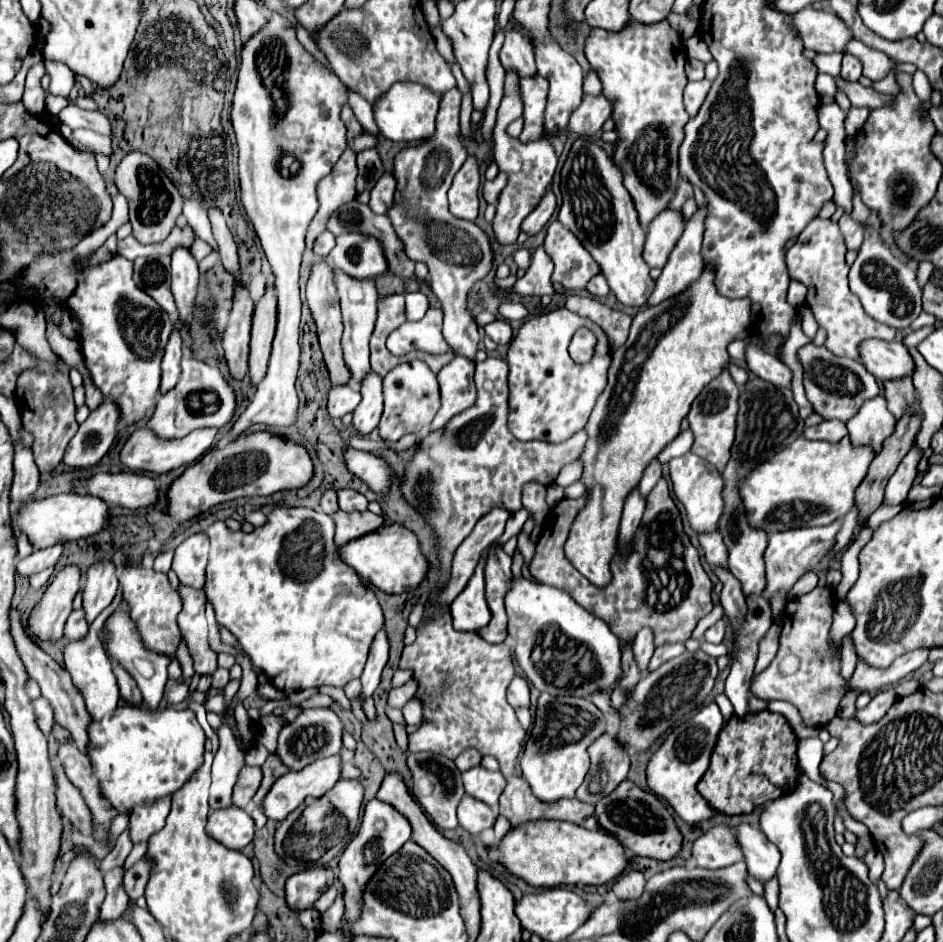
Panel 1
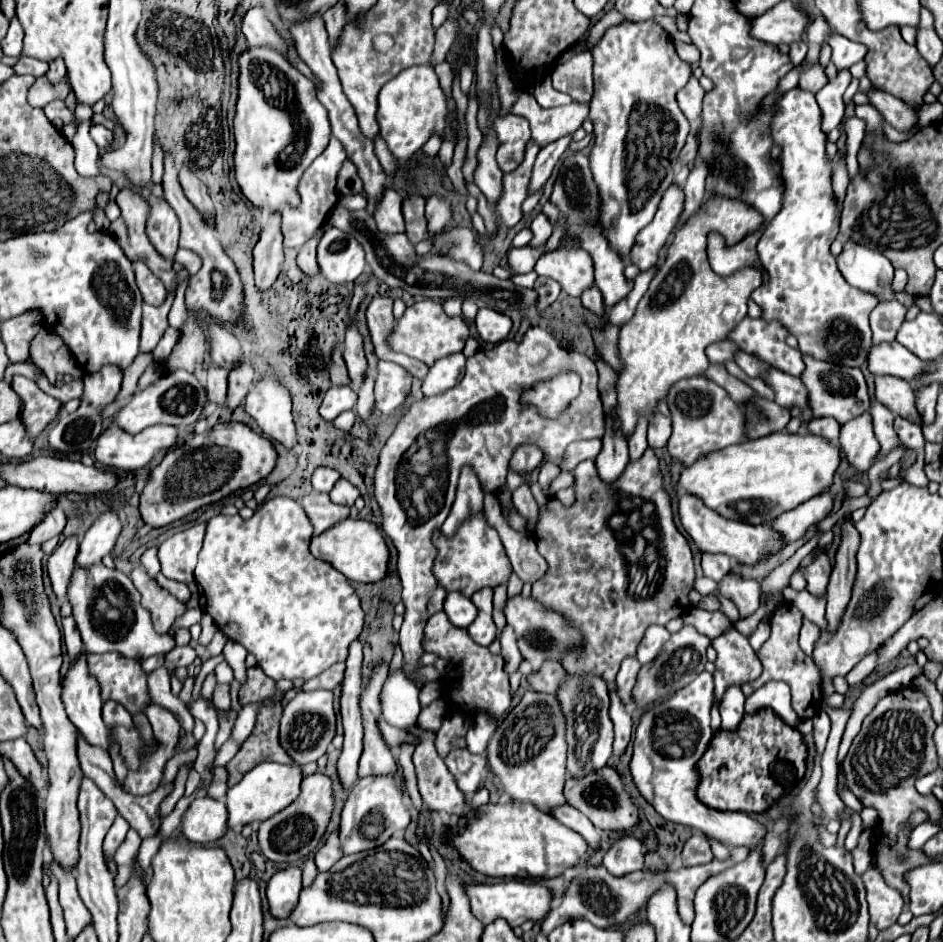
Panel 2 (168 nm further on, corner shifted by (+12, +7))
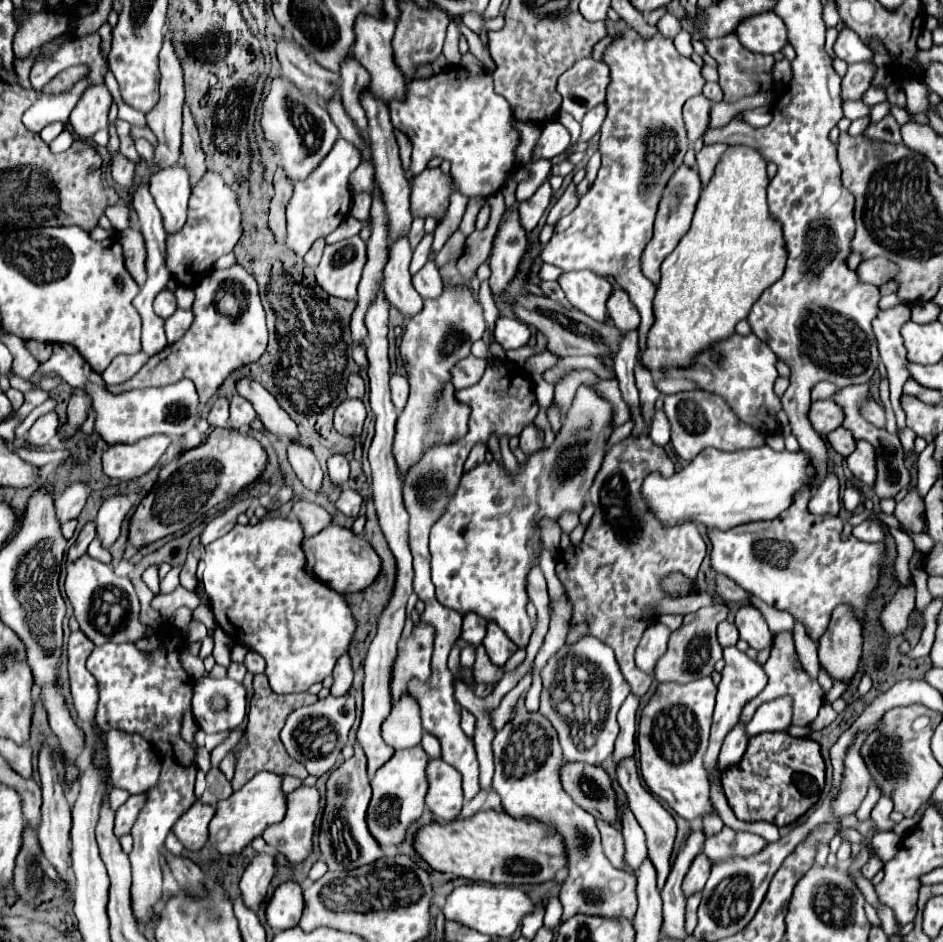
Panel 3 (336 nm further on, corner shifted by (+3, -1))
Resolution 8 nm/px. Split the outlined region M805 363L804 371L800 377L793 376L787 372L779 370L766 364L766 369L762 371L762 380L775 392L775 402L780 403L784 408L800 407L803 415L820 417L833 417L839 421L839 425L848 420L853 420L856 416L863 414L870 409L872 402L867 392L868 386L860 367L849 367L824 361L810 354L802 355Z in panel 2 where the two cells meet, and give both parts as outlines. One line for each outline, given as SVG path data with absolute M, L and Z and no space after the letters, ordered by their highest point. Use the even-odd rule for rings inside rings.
M810 354L802 355L802 359L805 368L801 373L800 382L807 389L809 416L816 418L833 417L841 425L870 409L872 402L860 367L849 367L824 361Z
M766 364L766 369L760 376L764 383L775 392L775 402L780 403L784 408L800 407L803 415L809 414L807 402L807 389L800 382L800 377L793 376L787 372L779 370Z

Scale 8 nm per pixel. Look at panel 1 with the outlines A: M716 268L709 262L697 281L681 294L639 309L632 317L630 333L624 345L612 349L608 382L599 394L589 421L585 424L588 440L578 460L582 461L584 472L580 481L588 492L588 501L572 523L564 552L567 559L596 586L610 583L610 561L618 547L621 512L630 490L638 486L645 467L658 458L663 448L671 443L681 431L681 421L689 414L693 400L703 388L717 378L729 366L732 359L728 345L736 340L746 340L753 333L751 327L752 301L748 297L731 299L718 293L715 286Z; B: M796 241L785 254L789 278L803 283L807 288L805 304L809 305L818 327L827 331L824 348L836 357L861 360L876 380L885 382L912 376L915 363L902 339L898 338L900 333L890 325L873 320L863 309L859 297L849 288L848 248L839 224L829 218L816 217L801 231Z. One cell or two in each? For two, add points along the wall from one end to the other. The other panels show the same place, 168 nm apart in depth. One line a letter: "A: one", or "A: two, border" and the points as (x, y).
A: one
B: two, border (897, 338), (890, 341), (885, 341), (878, 337), (865, 339), (858, 346), (860, 359)

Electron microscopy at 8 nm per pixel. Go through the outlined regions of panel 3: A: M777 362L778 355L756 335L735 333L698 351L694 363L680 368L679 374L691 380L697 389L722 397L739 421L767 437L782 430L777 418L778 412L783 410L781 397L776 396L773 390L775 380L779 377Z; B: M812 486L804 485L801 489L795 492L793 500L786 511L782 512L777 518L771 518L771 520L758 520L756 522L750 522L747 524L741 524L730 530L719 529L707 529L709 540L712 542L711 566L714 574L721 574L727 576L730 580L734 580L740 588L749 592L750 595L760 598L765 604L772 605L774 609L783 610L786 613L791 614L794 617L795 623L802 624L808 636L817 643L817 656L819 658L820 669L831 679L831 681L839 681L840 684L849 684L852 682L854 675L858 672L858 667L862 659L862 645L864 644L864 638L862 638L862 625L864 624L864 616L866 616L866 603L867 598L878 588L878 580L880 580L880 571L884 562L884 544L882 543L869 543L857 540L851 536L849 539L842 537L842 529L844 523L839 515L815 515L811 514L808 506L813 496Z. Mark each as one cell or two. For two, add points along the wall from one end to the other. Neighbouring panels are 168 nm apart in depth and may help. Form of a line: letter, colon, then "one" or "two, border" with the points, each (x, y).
A: one
B: two, border (861, 623), (845, 604), (839, 604), (832, 611), (830, 621), (818, 643)

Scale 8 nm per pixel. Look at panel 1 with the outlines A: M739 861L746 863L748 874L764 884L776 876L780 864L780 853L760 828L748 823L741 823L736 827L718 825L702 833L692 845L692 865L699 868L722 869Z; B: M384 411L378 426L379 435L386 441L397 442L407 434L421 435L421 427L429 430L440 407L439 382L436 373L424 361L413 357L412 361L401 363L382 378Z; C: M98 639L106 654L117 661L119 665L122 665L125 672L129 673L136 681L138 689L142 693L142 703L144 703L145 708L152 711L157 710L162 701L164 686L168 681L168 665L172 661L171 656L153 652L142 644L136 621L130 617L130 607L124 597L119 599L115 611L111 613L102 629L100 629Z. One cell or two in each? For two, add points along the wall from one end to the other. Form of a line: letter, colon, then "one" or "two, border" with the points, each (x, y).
A: two, border (732, 827), (736, 843), (741, 850), (744, 860)
B: one
C: one

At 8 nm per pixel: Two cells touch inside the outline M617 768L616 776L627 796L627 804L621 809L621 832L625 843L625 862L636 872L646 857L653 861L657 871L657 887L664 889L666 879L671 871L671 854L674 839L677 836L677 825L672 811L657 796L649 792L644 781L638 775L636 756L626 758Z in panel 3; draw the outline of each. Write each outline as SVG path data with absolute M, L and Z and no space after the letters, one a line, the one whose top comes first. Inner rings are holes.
M636 756L626 758L617 768L616 776L620 786L624 789L627 796L627 805L634 813L634 816L640 824L646 838L648 857L653 861L657 871L657 887L664 889L666 879L671 871L671 854L673 852L674 839L677 836L677 825L672 816L672 811L657 796L649 792L644 781L638 775Z
M626 804L621 809L621 815L621 832L625 843L625 862L629 867L633 867L636 872L643 859L648 857L645 834L629 805Z

